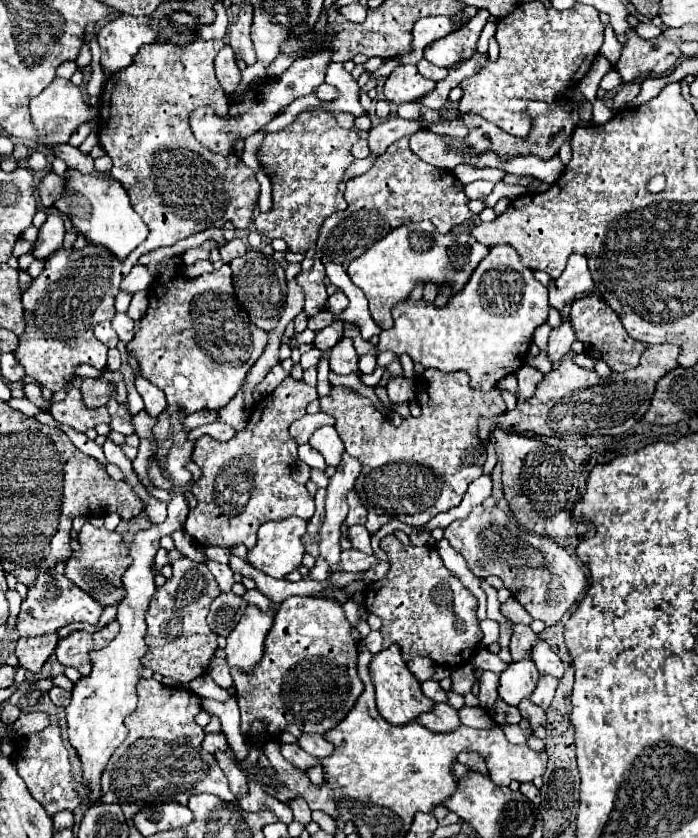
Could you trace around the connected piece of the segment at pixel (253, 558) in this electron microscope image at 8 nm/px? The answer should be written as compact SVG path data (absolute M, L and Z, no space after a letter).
M300 517L264 523L258 529L256 547L248 551L248 563L268 573L270 577L284 579L302 563L302 535L306 533L306 529L308 521Z

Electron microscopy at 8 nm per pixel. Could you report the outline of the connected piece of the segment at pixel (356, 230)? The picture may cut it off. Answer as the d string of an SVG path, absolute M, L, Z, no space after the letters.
M406 137L390 145L386 153L378 157L372 169L348 181L344 197L348 201L348 209L334 213L320 227L314 267L296 277L304 291L304 313L308 317L318 315L328 299L324 287L326 263L350 263L392 229L412 221L432 221L436 231L448 233L454 225L460 225L472 217L472 211L468 209L468 197L464 195L462 183L454 177L454 173L424 163L410 151Z

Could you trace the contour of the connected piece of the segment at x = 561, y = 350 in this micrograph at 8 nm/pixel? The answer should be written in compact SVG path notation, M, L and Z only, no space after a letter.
M564 321L558 329L552 329L550 341L548 341L548 347L546 347L548 359L552 363L558 363L570 351L570 345L574 341L576 341L576 335L574 335L574 329L572 329L570 321Z

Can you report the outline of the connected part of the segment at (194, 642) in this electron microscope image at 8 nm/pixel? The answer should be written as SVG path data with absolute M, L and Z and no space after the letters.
M182 557L172 563L172 571L174 575L162 587L158 587L146 611L148 653L142 663L154 673L172 677L178 683L190 683L206 673L208 663L218 647L218 635L210 631L206 615L210 603L220 595L220 587L206 563L196 563L188 557Z

